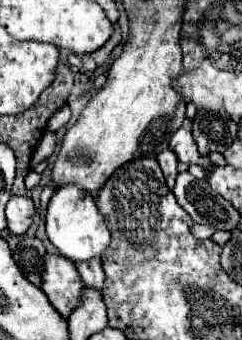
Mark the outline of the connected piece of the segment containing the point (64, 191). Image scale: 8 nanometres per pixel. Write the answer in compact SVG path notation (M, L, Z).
M73 184L59 188L51 196L45 226L51 244L57 248L57 254L61 254L71 262L87 262L91 258L101 258L111 240L111 232L97 210L95 198L89 196L87 192L81 192L81 188Z

